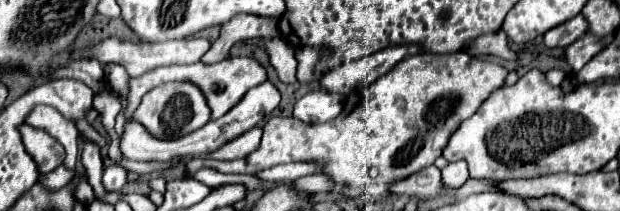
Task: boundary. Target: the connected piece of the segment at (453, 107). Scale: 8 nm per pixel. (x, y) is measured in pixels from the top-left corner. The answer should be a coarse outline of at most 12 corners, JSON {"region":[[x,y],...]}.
{"region":[[466,51],[404,57],[328,123],[271,117],[220,173],[320,163],[336,185],[432,165],[502,87]]}

